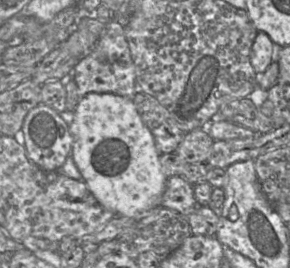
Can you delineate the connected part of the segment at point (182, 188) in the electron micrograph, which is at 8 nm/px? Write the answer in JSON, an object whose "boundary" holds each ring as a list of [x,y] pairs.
{"boundary":[[[180,176],[168,178],[160,206],[174,210],[183,216],[188,216],[200,207],[194,197],[194,186]]]}

